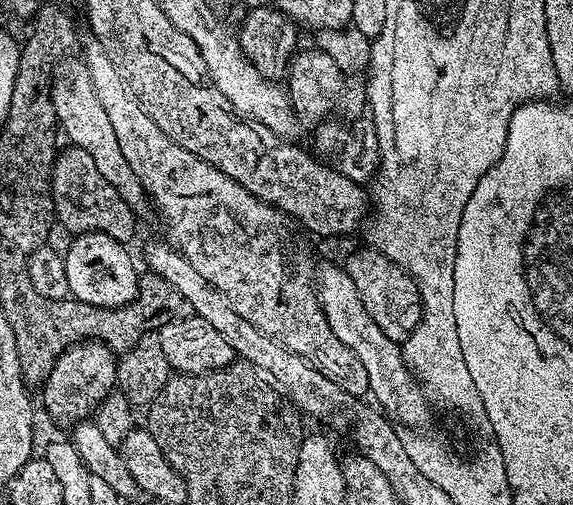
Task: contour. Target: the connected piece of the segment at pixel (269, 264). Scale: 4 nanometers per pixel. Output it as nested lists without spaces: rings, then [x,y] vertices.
[[[88,39],[85,43],[82,60],[90,71],[90,87],[94,87],[98,103],[106,110],[126,163],[130,163],[151,204],[160,208],[160,217],[168,228],[167,240],[174,243],[190,267],[213,285],[246,323],[310,362],[341,394],[365,396],[366,367],[330,331],[330,323],[314,292],[312,257],[280,210],[260,201],[246,187],[186,151],[186,147],[178,147],[146,115],[142,103],[128,92],[122,75],[118,75],[118,69],[96,40]]]

